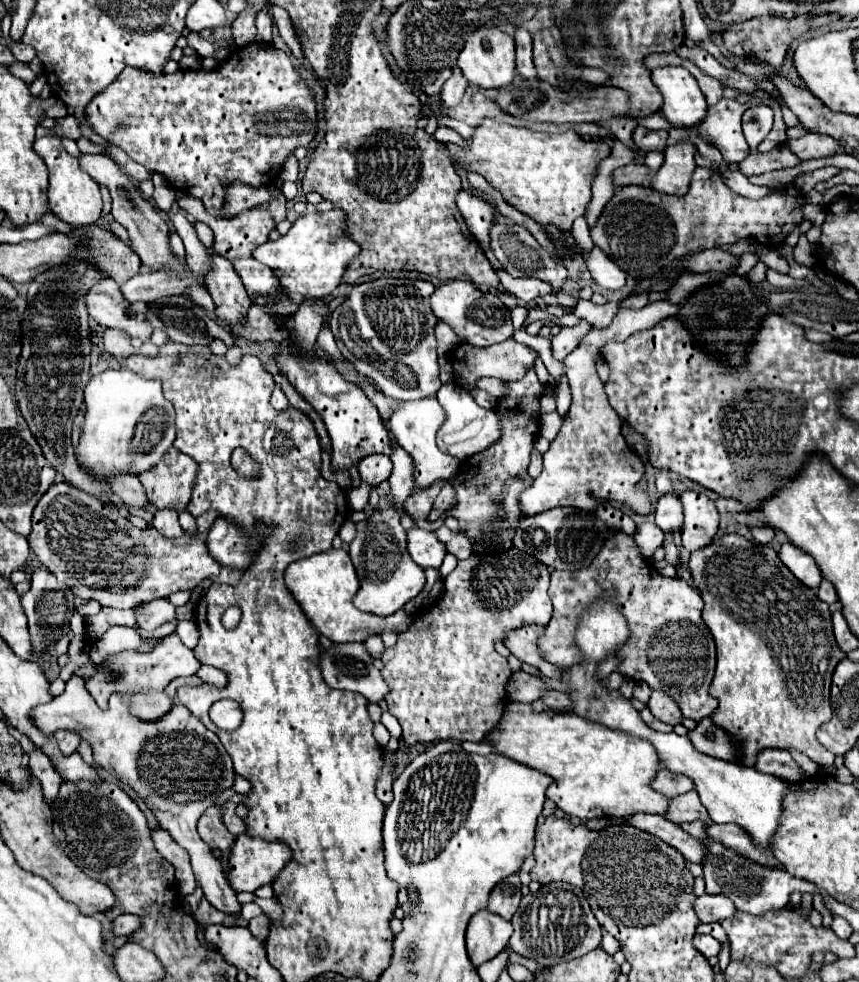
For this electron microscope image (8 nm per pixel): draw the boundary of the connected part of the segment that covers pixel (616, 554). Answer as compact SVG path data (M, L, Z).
M615 533L613 537L609 537L605 541L603 549L599 551L599 555L593 559L593 563L589 567L583 567L579 571L553 571L551 587L549 587L549 595L553 601L553 617L551 617L545 633L541 635L539 649L545 655L545 659L553 665L567 667L567 665L581 661L581 655L573 643L573 631L575 631L577 619L581 615L581 609L585 609L591 599L613 593L613 595L617 595L623 615L627 617L629 629L631 629L629 643L625 643L625 647L617 653L621 657L621 665L617 669L625 677L631 677L635 681L645 681L651 689L665 691L679 705L683 717L699 721L701 717L711 715L717 709L717 699L709 695L709 685L711 685L711 679L715 673L715 643L713 643L713 635L709 633L707 625L701 619L703 601L701 601L701 595L697 593L697 589L693 589L687 581L667 579L649 567L651 565L647 561L643 561L641 555L637 553L633 537L625 535L625 533Z

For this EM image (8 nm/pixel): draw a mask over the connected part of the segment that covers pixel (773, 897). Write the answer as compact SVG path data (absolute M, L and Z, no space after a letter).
M683 823L681 827L689 835L701 839L709 847L709 851L711 851L711 855L703 863L707 891L709 893L729 895L729 899L733 899L733 903L735 903L735 907L739 911L745 911L745 913L751 913L751 915L761 915L761 913L771 911L771 909L783 909L789 903L789 897L791 897L793 891L811 893L811 895L819 893L819 889L813 887L813 883L797 879L797 877L789 875L785 869L771 869L771 867L757 865L757 863L753 863L753 861L737 855L735 851L729 851L727 847L723 847L719 843L707 841L705 839L705 831L703 831L705 823Z

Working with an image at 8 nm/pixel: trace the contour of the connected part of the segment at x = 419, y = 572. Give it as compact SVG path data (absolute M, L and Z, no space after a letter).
M385 497L379 499L377 509L367 521L357 523L357 535L351 541L351 561L359 575L359 595L353 599L355 607L361 611L369 611L375 615L391 615L401 609L407 601L415 599L425 587L425 573L413 559L409 559L405 551L405 535L395 533L393 525L399 523L401 511Z

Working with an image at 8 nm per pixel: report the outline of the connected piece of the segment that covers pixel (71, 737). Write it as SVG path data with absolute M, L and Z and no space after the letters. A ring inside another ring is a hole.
M57 731L55 737L57 737L57 743L65 755L73 753L81 741L81 735L77 731Z

